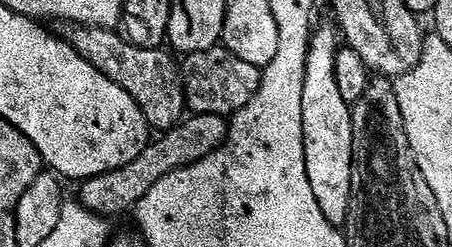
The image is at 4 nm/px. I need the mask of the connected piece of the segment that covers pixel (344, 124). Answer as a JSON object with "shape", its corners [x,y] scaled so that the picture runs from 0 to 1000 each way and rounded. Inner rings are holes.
{"shape":[[[699,113],[684,162],[679,190],[679,267],[673,287],[670,364],[666,368],[666,482],[670,486],[670,611],[675,619],[675,692],[684,717],[684,757],[692,757],[692,789],[710,854],[732,891],[735,903],[748,899],[748,879],[765,883],[777,838],[777,632],[781,628],[781,510],[777,510],[779,429],[763,417],[763,401],[754,401],[754,368],[746,356],[746,304],[741,300],[741,223],[746,211],[746,178],[741,182],[741,150],[746,166],[746,134],[739,113],[706,117]]]}

